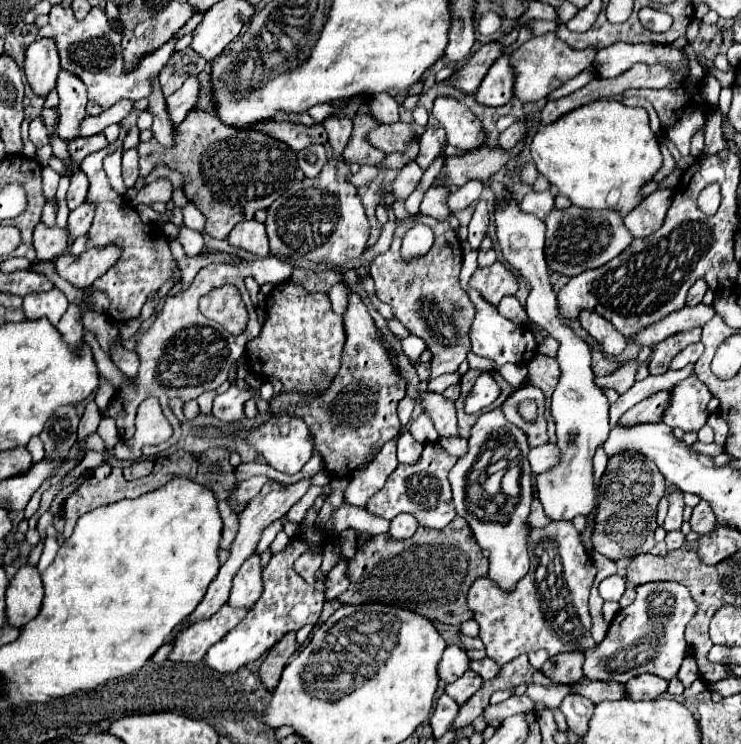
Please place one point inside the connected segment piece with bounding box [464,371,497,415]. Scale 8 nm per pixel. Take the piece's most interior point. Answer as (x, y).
(483, 393)

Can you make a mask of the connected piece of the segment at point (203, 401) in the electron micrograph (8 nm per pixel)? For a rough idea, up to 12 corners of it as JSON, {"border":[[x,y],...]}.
{"border":[[206,391],[197,399],[202,413],[212,413],[215,391]]}

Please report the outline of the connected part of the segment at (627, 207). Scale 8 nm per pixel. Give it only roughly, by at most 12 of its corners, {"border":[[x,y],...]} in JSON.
{"border":[[600,99],[538,127],[572,205],[626,217],[662,167],[642,107]]}

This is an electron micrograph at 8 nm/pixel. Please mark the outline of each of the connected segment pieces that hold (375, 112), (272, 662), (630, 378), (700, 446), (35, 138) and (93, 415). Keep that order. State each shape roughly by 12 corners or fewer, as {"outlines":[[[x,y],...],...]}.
{"outlines":[[[388,93],[370,97],[378,123],[398,121],[398,103]],[[290,631],[266,655],[260,679],[268,691],[278,685],[284,665],[298,651]],[[638,363],[622,365],[610,377],[596,377],[598,387],[628,391],[634,383]],[[697,441],[692,449],[715,457],[723,452],[723,447],[715,442],[705,444]],[[42,119],[30,121],[30,141],[36,149],[48,143]],[[88,401],[80,419],[78,441],[96,433],[100,411]]]}

